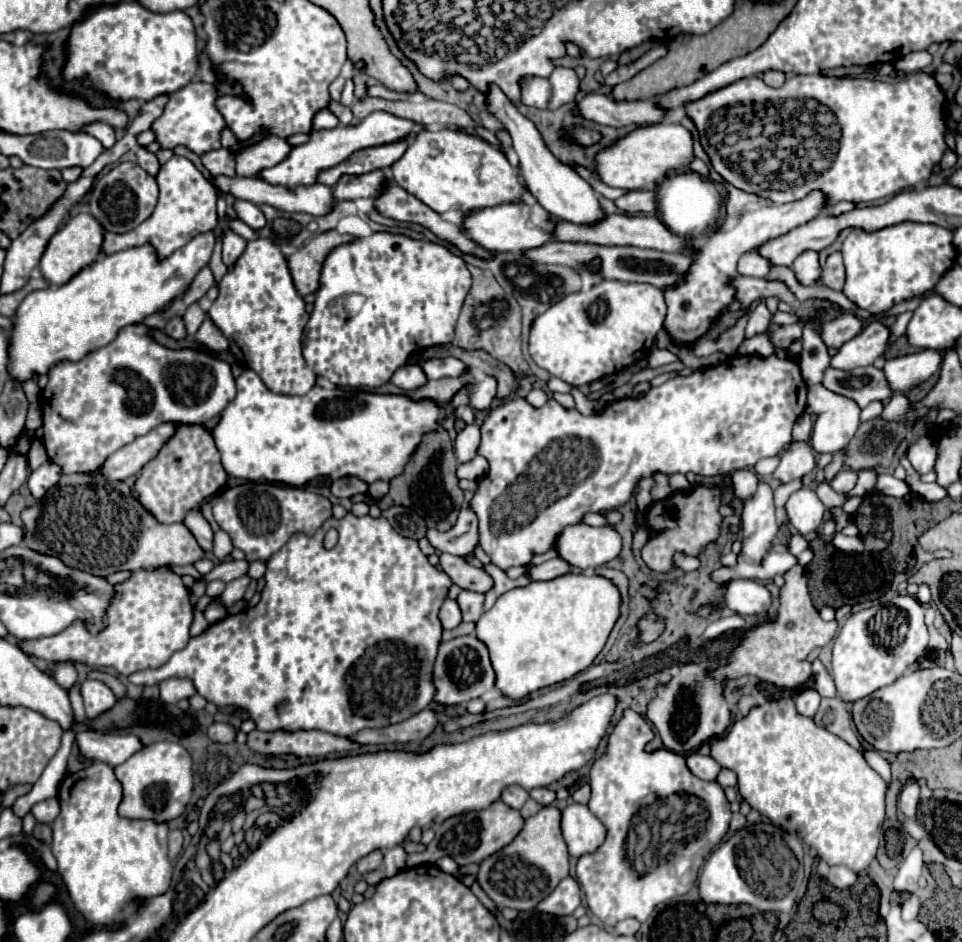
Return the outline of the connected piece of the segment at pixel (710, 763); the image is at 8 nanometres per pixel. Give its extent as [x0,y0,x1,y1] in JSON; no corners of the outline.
[687,753,721,781]

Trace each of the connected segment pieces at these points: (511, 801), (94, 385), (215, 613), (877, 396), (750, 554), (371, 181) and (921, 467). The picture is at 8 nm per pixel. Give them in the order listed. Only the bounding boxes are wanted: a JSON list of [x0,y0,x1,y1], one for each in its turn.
[[501,785,529,809],[41,325,235,473],[203,603,227,623],[823,365,893,409],[711,481,797,585],[331,171,385,199],[907,437,937,475]]

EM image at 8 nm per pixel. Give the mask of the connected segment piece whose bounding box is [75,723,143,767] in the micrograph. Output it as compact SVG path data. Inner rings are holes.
M85 723L77 725L77 745L85 757L105 761L109 765L121 765L129 759L129 755L139 753L143 743L135 735L103 735L97 731L89 731Z

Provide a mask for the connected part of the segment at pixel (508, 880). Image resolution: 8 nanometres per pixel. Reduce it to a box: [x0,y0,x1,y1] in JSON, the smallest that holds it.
[477,807,569,911]

